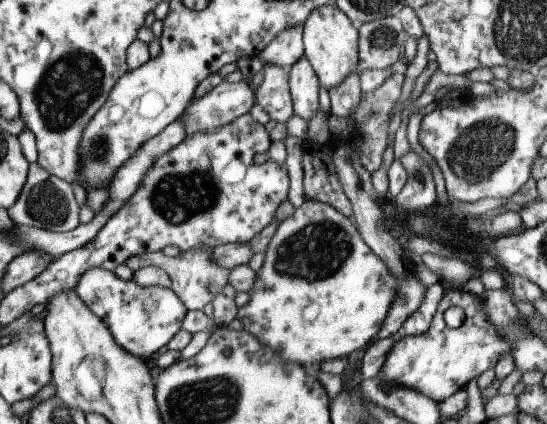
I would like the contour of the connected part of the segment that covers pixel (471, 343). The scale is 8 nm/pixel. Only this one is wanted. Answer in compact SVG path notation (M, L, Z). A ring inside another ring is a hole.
M455 288L443 292L439 303L436 305L429 329L425 333L402 337L393 344L377 377L381 383L385 382L386 384L414 389L437 403L453 395L455 391L466 386L469 381L477 379L486 369L491 369L500 356L510 355L510 350L510 343L496 332L496 327L488 320L480 299L473 294L467 293L466 290ZM451 305L461 307L464 313L463 322L457 328L449 328L443 322L443 311L447 307L451 307Z

